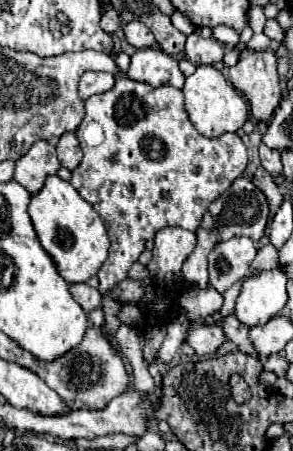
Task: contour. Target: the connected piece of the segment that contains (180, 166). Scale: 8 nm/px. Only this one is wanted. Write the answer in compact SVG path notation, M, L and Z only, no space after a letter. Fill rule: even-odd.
M121 77L115 81L113 89L91 95L85 101L85 117L77 129L77 137L83 149L81 163L71 171L71 185L79 191L79 195L93 205L93 209L101 215L107 235L109 235L109 257L101 265L99 277L99 291L107 293L111 285L117 285L127 277L129 267L139 259L141 251L145 249L145 241L153 239L155 233L163 227L177 225L189 231L197 231L207 205L225 193L231 183L243 175L247 167L247 147L243 145L237 133L223 133L219 137L203 137L191 125L181 89L163 85L151 87L147 83L133 81L129 77ZM89 123L97 123L105 129L105 139L101 145L87 145L83 139L83 129Z

